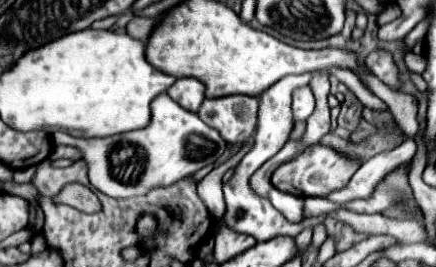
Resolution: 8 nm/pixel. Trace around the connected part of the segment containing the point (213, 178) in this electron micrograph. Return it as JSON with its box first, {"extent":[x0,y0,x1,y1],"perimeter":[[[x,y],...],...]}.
{"extent":[197,139,253,219],"perimeter":[[[247,139],[245,145],[243,145],[243,149],[241,149],[237,155],[233,155],[227,163],[215,167],[209,175],[205,175],[205,177],[197,183],[197,195],[201,197],[201,201],[207,205],[209,213],[211,213],[215,219],[221,219],[223,213],[225,213],[225,201],[223,201],[223,191],[221,191],[221,177],[223,177],[223,173],[225,173],[227,169],[235,167],[235,165],[241,161],[241,157],[251,149],[251,145],[253,145],[253,139]]]}

